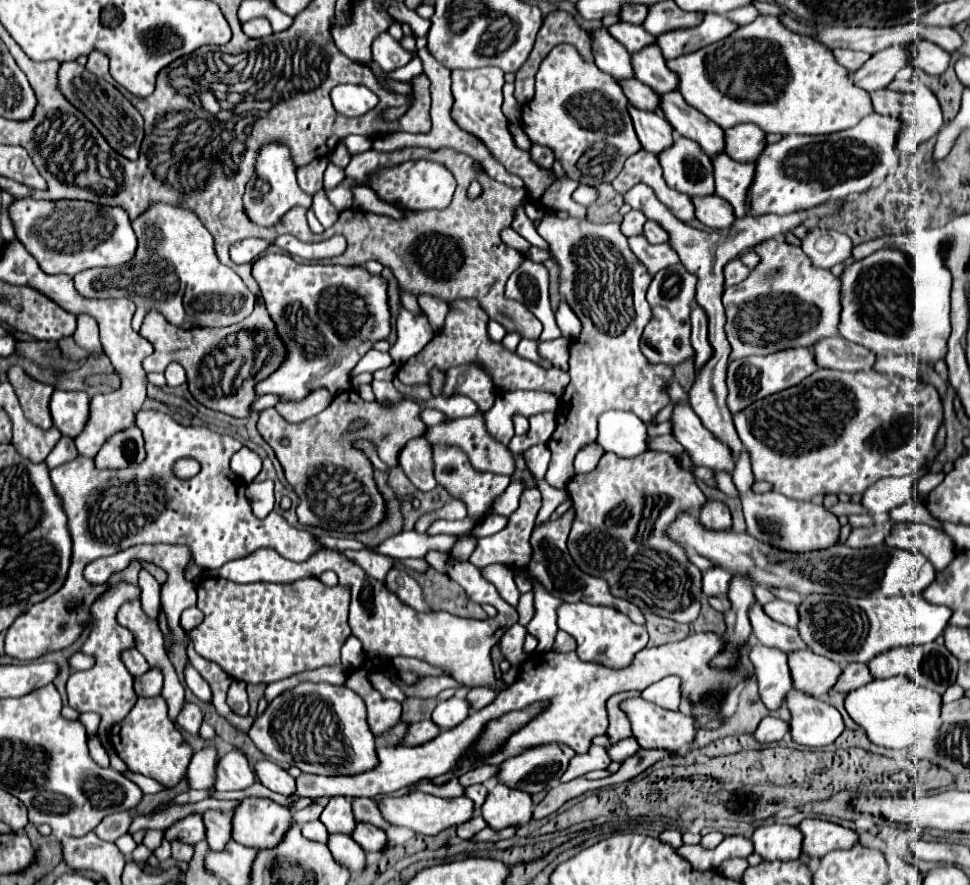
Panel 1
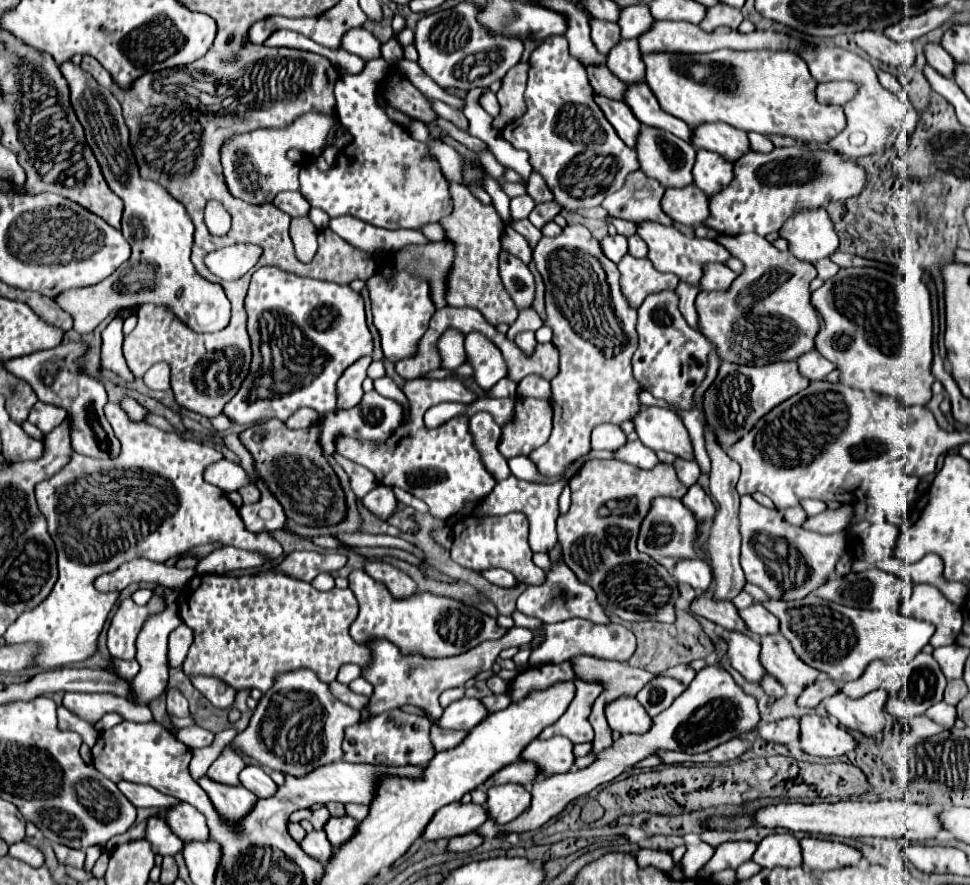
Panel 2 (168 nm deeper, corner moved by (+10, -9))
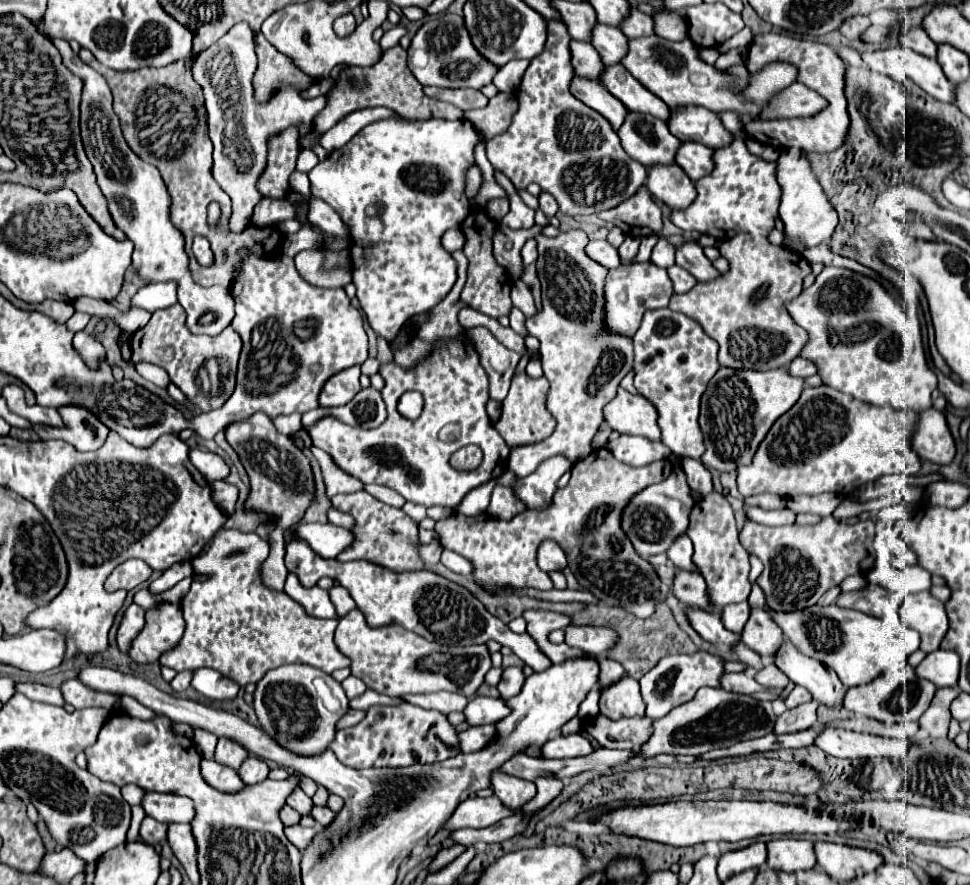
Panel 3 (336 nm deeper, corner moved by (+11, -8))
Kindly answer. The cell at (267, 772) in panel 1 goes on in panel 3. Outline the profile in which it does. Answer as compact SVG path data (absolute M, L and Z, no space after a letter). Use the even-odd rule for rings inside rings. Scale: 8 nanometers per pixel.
M248 756L242 762L242 766L238 768L238 774L240 774L244 784L262 782L264 778L268 778L268 772L270 772L270 768L266 766L266 762L262 758L256 758L256 756Z

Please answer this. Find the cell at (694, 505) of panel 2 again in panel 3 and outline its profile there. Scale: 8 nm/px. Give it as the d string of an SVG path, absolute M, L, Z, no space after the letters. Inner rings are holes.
M684 458L682 460L682 468L688 476L688 486L696 492L700 492L702 496L708 494L712 490L712 480L710 480L710 472L706 470L706 466L700 460L694 458Z

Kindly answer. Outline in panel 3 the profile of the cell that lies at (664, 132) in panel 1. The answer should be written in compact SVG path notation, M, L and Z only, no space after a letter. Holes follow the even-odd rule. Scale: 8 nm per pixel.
M574 76L570 90L580 102L590 106L598 114L602 114L612 124L614 130L620 128L620 122L624 122L624 114L628 110L624 108L624 104L620 100L616 100L612 94L608 94L608 90L604 90L600 86L600 82Z

